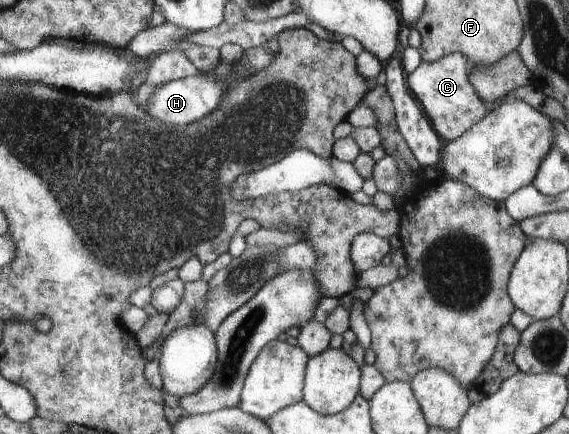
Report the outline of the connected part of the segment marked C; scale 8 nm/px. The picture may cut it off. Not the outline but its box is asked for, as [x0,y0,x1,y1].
[407,52,490,140]

